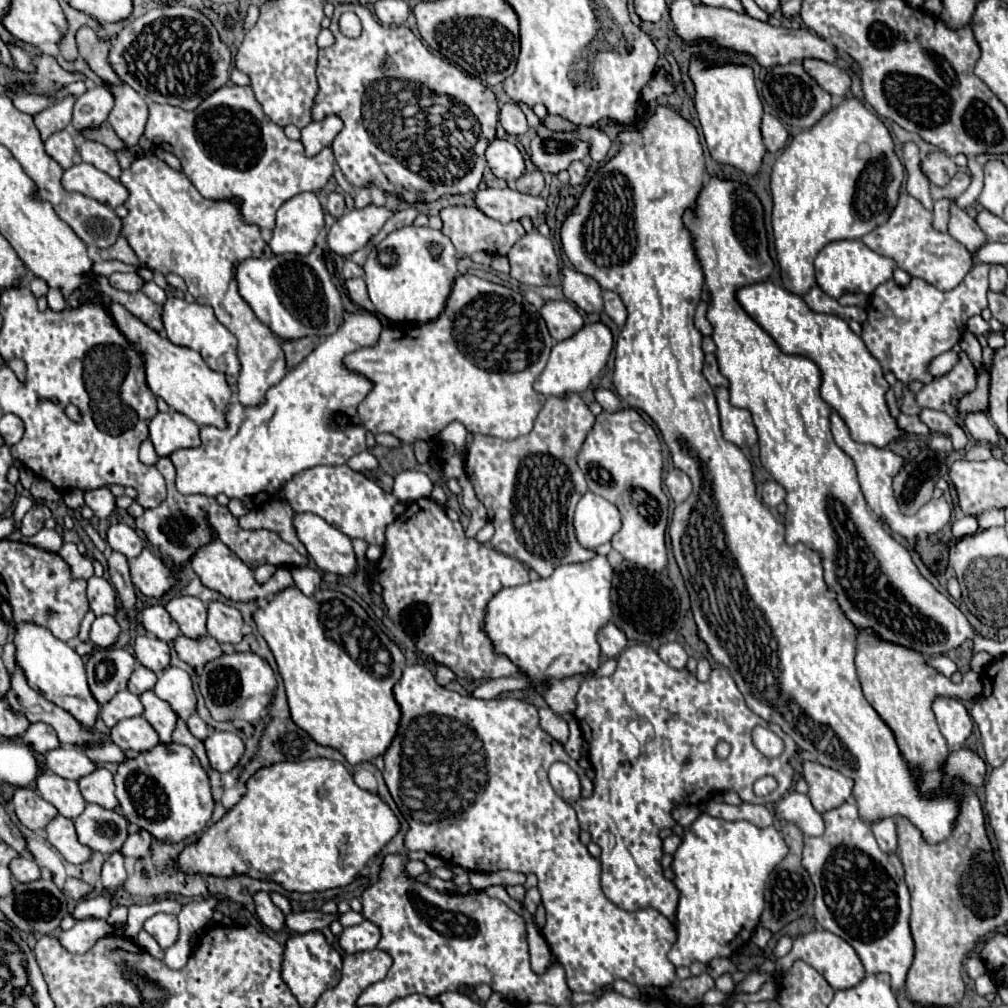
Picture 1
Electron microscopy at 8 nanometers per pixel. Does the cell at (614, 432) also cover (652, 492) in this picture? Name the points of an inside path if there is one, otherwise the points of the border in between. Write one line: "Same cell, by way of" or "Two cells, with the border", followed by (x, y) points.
Same cell, by way of (627, 472), (653, 491)

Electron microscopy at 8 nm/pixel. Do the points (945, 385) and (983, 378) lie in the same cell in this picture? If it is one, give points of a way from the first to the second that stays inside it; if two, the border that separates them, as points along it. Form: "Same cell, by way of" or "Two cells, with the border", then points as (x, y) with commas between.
Two cells, with the border (960, 416), (957, 403), (960, 401), (960, 398), (962, 398), (962, 396), (969, 394), (976, 387), (978, 370)

